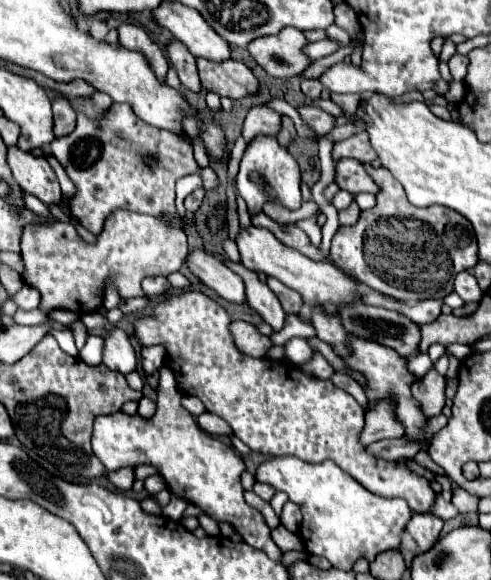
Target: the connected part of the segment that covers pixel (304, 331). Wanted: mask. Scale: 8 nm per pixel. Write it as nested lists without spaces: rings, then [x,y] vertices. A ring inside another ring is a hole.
[[[288,314],[282,330],[276,332],[276,334],[272,334],[270,340],[272,340],[274,346],[284,346],[284,344],[286,344],[290,338],[294,338],[294,336],[314,338],[314,334],[316,334],[316,330],[314,330],[310,324],[302,322],[296,314]]]

